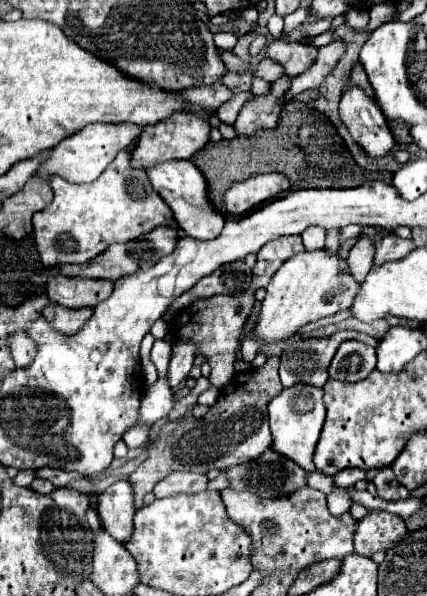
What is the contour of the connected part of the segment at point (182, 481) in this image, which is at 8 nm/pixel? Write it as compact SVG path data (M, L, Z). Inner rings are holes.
M171 472L169 476L165 476L155 488L153 494L155 498L165 498L165 496L173 496L179 492L187 492L187 494L195 494L207 488L209 478L205 474L197 474L197 472Z

